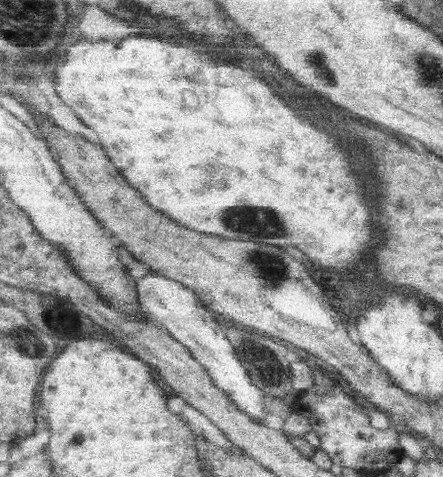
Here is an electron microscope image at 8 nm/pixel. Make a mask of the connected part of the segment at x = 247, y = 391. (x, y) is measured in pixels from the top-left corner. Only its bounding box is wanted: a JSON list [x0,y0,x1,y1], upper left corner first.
[135,272,266,423]

